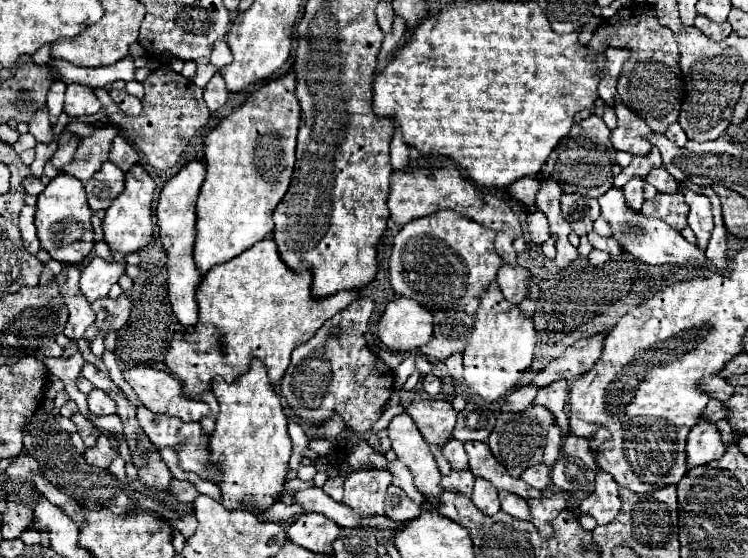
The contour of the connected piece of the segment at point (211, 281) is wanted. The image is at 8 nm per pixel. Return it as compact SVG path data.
M263 239L231 261L213 267L197 287L197 325L185 335L175 335L165 355L165 363L181 379L185 395L201 395L211 387L213 377L235 381L245 373L251 357L259 357L267 367L269 379L277 383L291 361L291 351L309 341L327 319L347 309L359 295L357 289L349 289L329 297L313 297L311 285L311 271L295 273L289 269L279 255L275 239Z

